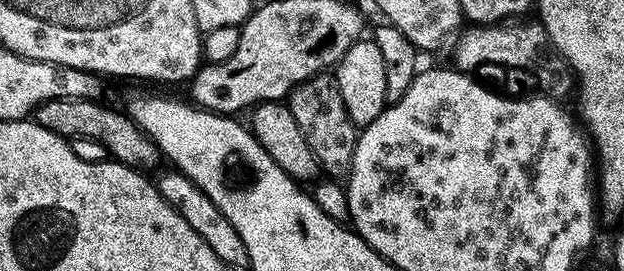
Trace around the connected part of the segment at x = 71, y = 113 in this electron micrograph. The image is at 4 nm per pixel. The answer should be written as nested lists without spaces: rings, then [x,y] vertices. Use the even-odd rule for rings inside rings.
[[[70,98],[69,100],[49,100],[35,110],[33,120],[41,124],[41,128],[49,128],[49,132],[57,132],[65,139],[84,138],[97,140],[107,149],[108,155],[123,166],[132,166],[134,170],[143,172],[146,166],[155,166],[161,162],[159,149],[147,133],[132,121],[129,114],[114,110],[111,106],[102,106],[102,101],[93,98]]]

